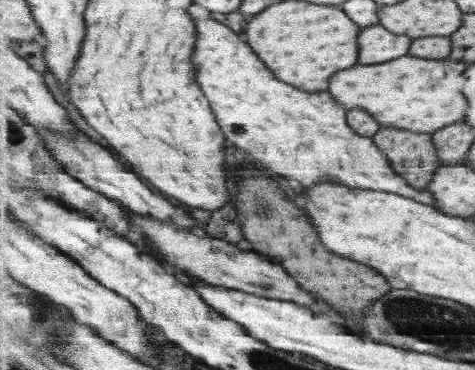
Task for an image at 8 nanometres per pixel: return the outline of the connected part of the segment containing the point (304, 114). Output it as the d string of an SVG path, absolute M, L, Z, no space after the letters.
M198 19L200 27L200 55L196 55L196 65L200 67L200 83L212 99L212 109L216 111L220 125L224 127L228 140L255 159L269 166L269 170L287 179L298 180L304 187L316 187L318 183L340 183L352 189L376 189L405 195L420 200L430 206L438 206L436 194L426 188L420 190L412 186L408 179L399 175L392 166L387 153L370 136L358 135L350 126L348 109L338 103L338 99L326 93L306 93L298 87L278 79L270 67L260 59L260 55L242 40L242 36L216 19Z

